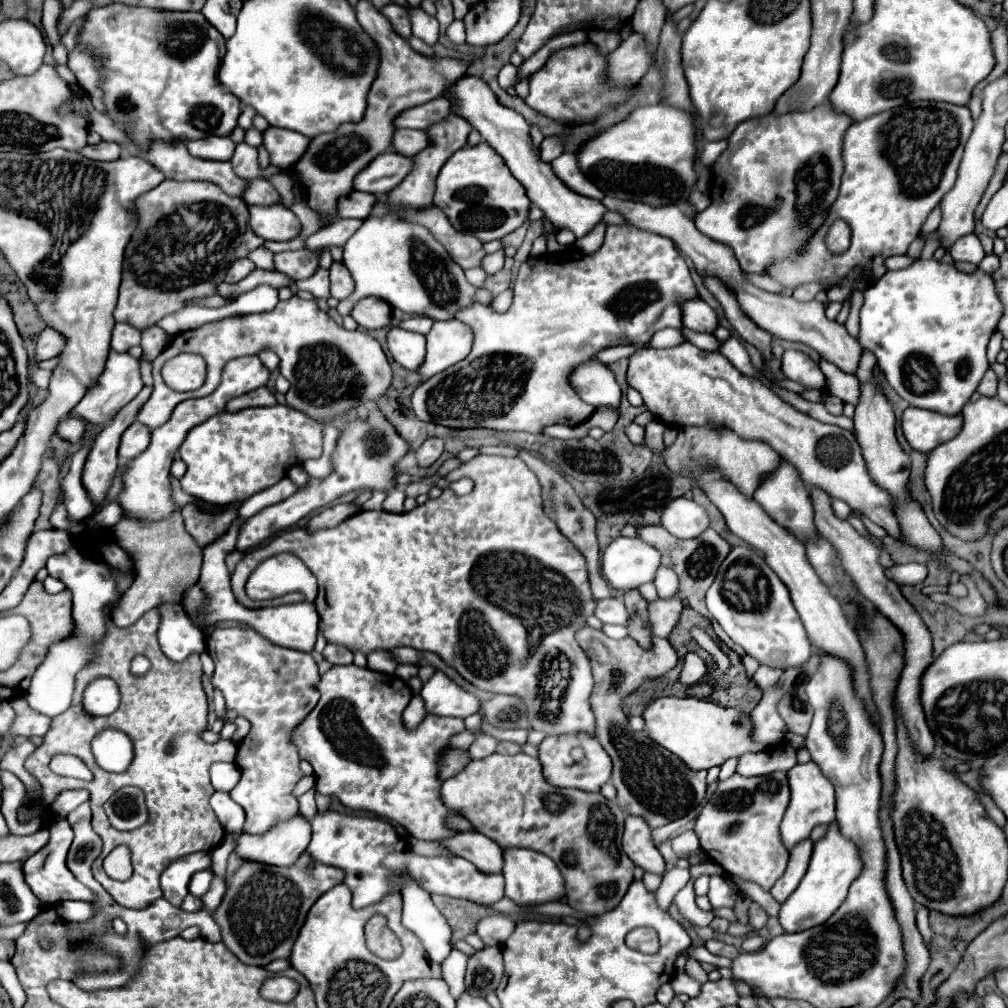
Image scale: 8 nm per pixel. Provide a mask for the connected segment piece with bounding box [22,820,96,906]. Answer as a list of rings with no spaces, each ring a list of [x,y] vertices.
[[[56,820],[54,824],[50,824],[48,830],[50,830],[50,842],[42,850],[38,850],[34,856],[30,856],[26,860],[26,864],[22,866],[24,880],[30,886],[30,890],[46,906],[54,906],[54,904],[64,902],[64,900],[86,900],[86,902],[96,900],[96,894],[90,892],[88,886],[78,882],[72,876],[72,872],[66,868],[66,854],[68,854],[68,848],[72,844],[72,828],[70,828],[70,824],[66,820]]]

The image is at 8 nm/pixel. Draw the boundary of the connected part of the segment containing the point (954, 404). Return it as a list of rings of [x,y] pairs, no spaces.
[[[918,258],[908,268],[886,272],[866,290],[860,310],[860,344],[876,356],[888,384],[910,402],[910,406],[942,414],[960,414],[990,366],[986,346],[1000,318],[1002,302],[990,274],[980,268],[972,274],[964,274],[952,264]]]

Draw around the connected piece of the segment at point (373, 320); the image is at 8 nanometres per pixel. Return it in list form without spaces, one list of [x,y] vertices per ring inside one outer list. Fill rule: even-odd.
[[[368,296],[362,298],[354,304],[350,316],[366,330],[378,330],[378,328],[386,328],[392,322],[392,308],[390,304],[386,304],[380,298]]]

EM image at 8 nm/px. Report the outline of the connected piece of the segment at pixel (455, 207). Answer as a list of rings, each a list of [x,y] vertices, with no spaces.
[[[480,142],[478,146],[460,148],[458,152],[454,152],[450,156],[450,160],[442,166],[442,170],[438,174],[434,204],[448,216],[450,224],[454,224],[456,230],[472,234],[472,236],[480,238],[482,242],[500,240],[506,234],[514,232],[528,220],[528,212],[530,212],[530,198],[526,196],[526,188],[510,174],[504,160],[486,142]]]

